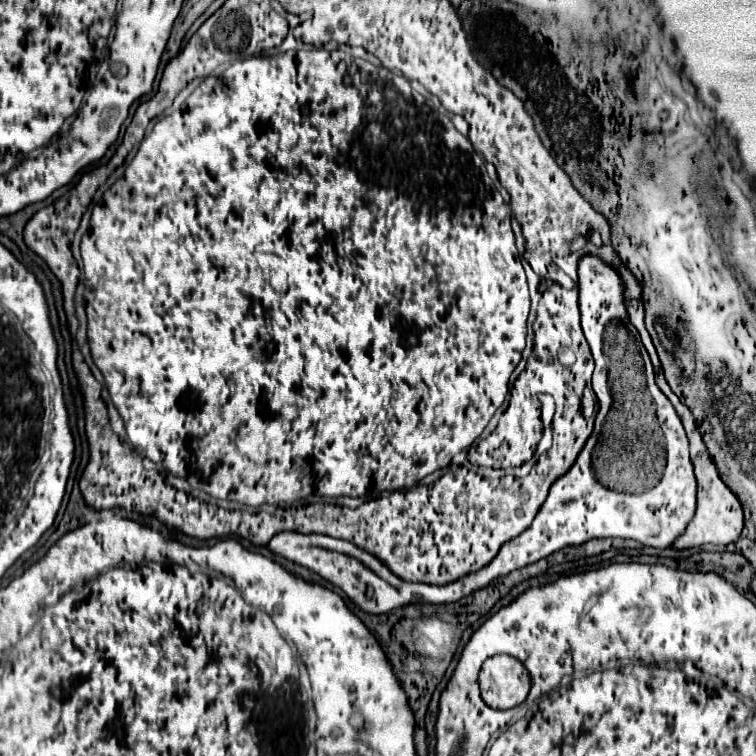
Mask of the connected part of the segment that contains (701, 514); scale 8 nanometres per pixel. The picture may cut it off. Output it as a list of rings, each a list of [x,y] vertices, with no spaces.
[[[721,482],[721,488],[713,488],[713,508],[697,508],[695,518],[673,546],[679,550],[701,544],[725,546],[735,542],[741,530],[743,508],[737,496]]]

